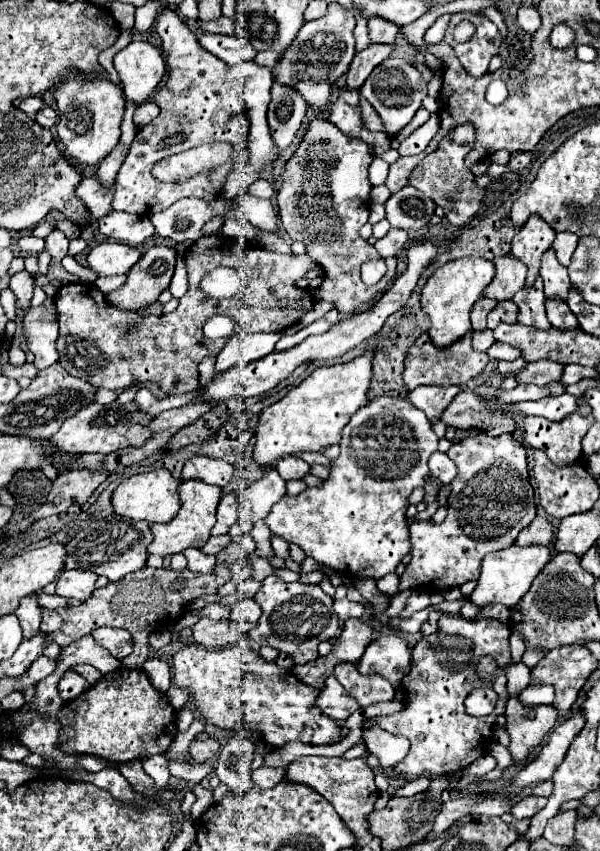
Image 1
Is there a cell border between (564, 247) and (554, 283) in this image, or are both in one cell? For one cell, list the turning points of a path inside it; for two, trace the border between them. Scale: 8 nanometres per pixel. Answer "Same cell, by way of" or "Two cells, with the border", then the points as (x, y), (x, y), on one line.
Two cells, with the border (552, 247), (555, 249), (559, 262), (561, 262), (563, 266), (568, 267)

